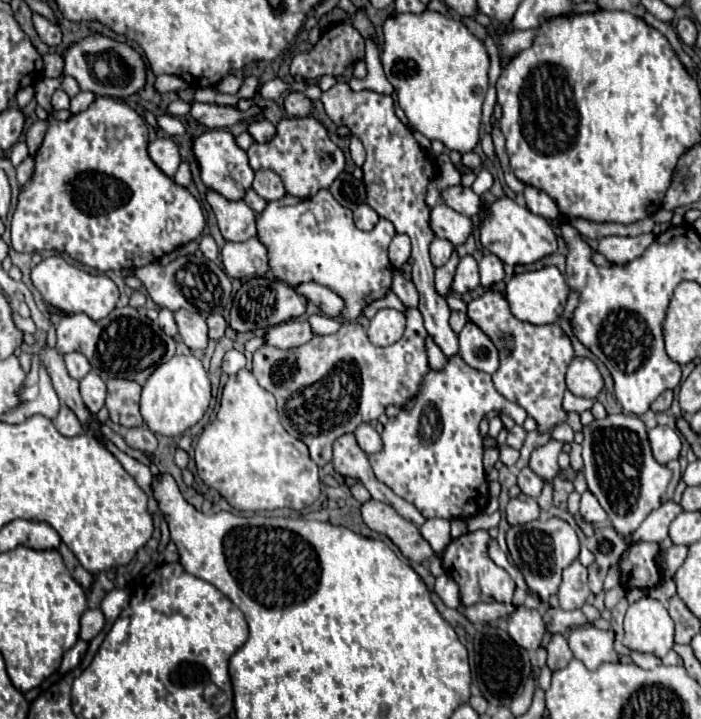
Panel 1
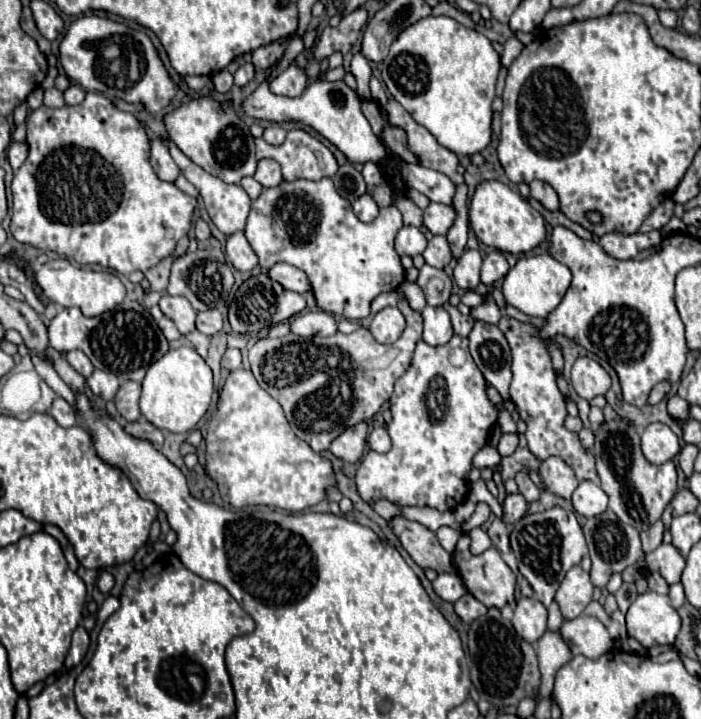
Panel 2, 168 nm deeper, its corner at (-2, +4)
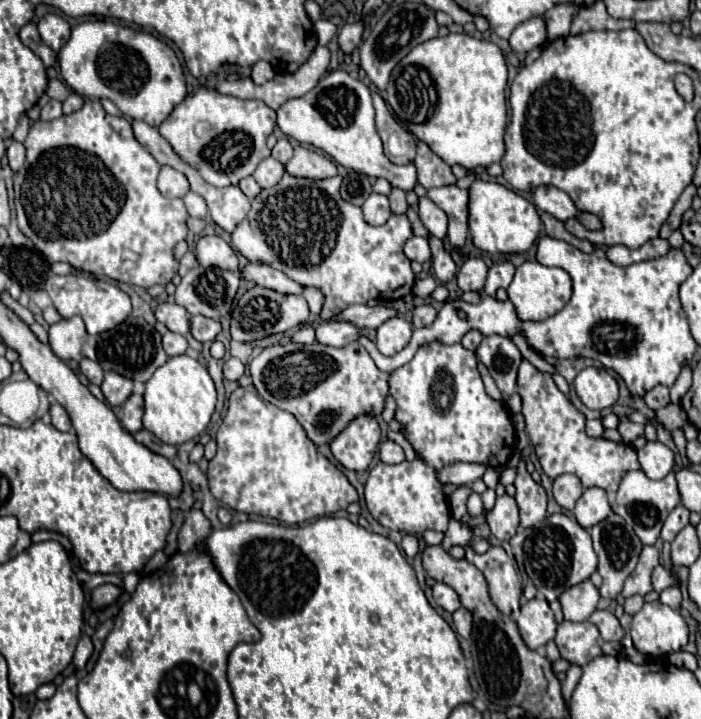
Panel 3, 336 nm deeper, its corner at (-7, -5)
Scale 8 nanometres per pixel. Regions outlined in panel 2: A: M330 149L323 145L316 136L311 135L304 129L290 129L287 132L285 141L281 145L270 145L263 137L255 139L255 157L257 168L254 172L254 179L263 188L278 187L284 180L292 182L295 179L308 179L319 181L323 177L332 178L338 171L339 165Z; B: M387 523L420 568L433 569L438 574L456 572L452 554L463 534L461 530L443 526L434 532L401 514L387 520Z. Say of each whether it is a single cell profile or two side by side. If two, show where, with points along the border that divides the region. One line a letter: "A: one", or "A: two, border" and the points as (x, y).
A: two, border (257, 160), (259, 158), (272, 158), (275, 160), (279, 164), (281, 175), (285, 179)
B: two, border (435, 531), (435, 537), (439, 544), (451, 554)

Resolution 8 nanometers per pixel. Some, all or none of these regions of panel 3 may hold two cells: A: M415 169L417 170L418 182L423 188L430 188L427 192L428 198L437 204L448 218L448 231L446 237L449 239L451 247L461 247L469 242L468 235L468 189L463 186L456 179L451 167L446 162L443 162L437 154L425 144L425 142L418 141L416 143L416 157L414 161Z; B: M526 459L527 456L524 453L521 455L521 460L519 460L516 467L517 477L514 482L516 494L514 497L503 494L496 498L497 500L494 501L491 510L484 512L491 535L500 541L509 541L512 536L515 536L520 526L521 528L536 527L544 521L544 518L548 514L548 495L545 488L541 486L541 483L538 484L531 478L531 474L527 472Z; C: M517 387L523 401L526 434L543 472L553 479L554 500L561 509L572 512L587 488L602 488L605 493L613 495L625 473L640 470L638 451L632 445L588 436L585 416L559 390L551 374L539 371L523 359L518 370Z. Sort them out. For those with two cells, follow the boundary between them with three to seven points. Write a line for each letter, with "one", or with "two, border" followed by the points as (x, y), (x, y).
A: two, border (458, 184), (451, 183), (430, 188)
B: two, border (514, 497), (518, 508), (520, 525)
C: two, border (553, 479), (561, 473), (573, 473), (584, 488)

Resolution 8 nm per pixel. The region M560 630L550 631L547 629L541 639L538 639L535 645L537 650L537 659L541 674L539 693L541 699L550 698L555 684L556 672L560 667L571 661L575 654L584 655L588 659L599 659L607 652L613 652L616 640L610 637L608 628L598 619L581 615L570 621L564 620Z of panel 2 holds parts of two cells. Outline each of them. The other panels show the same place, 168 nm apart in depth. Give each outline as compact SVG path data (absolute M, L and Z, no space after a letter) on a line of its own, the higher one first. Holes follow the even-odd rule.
M581 615L570 621L564 620L561 626L560 636L568 643L573 655L595 660L616 649L616 640L610 637L608 628L594 617Z
M547 629L535 645L541 674L539 693L541 699L550 698L555 684L556 672L573 658L568 643L560 636L560 631Z

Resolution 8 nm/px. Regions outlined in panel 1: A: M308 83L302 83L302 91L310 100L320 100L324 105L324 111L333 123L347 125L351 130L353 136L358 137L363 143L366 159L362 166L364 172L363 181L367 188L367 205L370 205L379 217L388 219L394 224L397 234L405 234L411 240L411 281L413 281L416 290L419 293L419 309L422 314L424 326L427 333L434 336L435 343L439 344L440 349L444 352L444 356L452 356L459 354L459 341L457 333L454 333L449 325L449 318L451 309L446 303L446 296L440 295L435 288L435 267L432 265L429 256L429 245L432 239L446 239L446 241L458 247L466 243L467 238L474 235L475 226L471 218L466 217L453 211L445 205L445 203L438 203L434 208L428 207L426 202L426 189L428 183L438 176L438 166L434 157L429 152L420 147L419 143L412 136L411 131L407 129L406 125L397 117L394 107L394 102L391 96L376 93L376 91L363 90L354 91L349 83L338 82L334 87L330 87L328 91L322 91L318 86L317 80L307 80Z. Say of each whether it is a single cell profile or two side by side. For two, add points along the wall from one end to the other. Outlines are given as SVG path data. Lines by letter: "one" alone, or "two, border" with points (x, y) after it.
A: two, border (431, 208), (428, 216), (428, 226), (435, 237)

